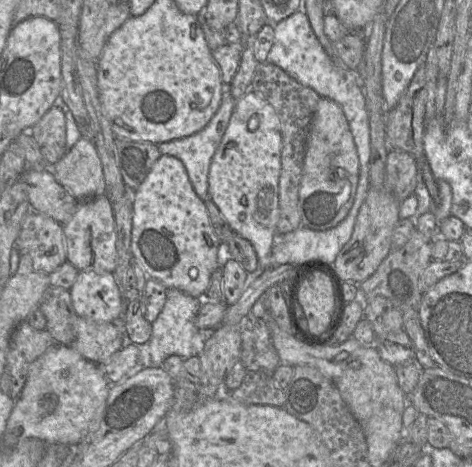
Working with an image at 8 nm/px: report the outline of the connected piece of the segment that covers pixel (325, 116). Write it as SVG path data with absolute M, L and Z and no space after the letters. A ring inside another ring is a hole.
M322 97L312 119L299 189L301 226L327 230L348 215L356 195L360 166L357 148L347 118L339 104Z

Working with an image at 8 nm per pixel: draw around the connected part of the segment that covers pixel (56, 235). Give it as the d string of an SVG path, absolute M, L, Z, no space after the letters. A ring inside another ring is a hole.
M33 210L23 219L15 247L31 257L36 271L47 275L66 262L63 225Z

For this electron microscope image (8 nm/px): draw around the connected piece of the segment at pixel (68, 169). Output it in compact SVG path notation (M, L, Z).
M84 136L51 169L57 182L77 201L106 193L99 155L94 143Z

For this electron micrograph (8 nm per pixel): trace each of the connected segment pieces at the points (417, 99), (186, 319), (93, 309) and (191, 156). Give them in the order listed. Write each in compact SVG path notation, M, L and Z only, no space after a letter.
M425 64L421 65L414 74L414 77L408 85L405 92L400 97L397 105L386 113L386 138L390 150L403 150L411 154L417 164L417 171L429 190L430 196L436 204L440 202L437 182L433 176L432 170L425 155L423 145L423 135L425 131L425 110L428 100L429 80Z
M168 289L166 302L162 311L152 324L152 334L148 342L152 367L160 367L163 361L177 355L187 359L193 355L200 355L202 342L208 333L202 333L196 326L196 317L204 299L192 297L177 289Z
M80 271L69 289L78 317L96 322L119 322L125 301L113 273Z
M225 90L223 92L218 110L203 129L188 137L174 139L157 145L158 150L162 155L173 156L183 163L187 171L189 180L196 194L202 201L205 201L209 198L208 174L211 160L227 129L235 104L236 100L233 98L230 92Z

